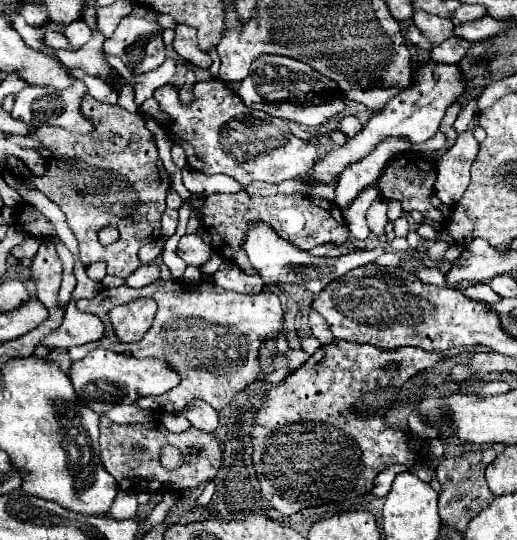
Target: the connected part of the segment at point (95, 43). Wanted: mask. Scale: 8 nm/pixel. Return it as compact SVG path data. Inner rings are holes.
M94 17L86 19L86 23L92 29L92 39L77 51L62 51L56 49L56 57L66 65L66 67L82 69L88 75L94 77L106 77L106 75L114 75L114 69L108 64L103 56L103 42L102 35L98 33L96 21Z

